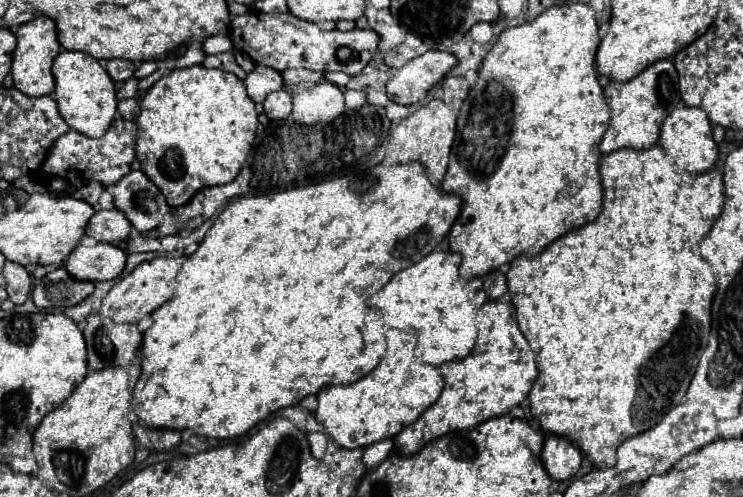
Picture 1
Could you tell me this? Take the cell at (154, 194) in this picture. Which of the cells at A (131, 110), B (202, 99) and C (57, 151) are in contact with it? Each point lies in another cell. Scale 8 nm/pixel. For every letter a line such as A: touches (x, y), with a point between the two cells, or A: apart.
A: apart
B: touches (157, 187)
C: touches (120, 179)

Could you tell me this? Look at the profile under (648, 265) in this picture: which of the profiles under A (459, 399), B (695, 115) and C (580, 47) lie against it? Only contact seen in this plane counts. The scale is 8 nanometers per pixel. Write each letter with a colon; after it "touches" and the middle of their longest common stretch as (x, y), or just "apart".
A: touches (528, 344)
B: touches (678, 166)
C: touches (575, 226)

